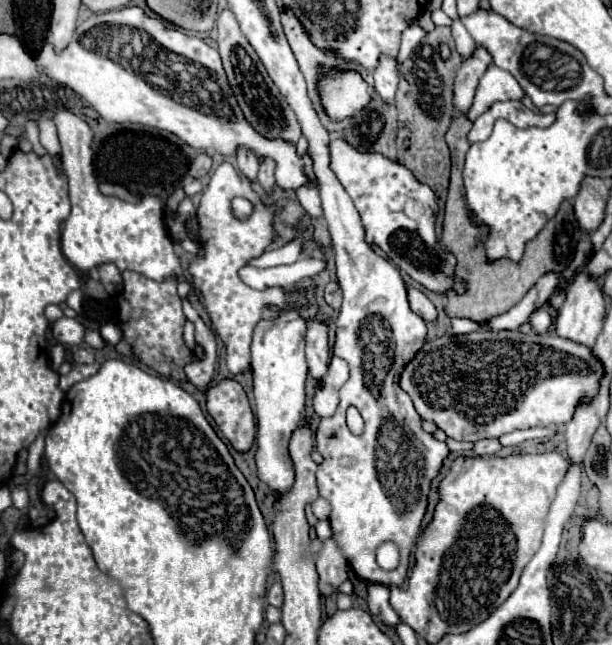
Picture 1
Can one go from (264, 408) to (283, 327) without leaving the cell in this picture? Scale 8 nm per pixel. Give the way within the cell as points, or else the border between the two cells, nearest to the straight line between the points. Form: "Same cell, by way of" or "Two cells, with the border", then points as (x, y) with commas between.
Same cell, by way of (281, 368)

